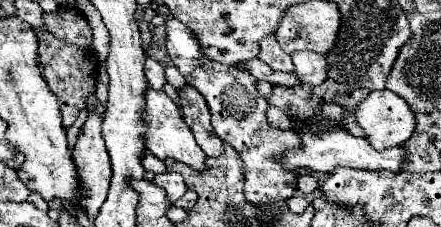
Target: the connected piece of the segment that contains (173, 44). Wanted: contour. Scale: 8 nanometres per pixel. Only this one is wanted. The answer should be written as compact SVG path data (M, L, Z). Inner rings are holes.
M167 19L167 53L173 65L181 71L185 81L195 87L211 109L211 125L215 133L229 143L245 163L245 197L255 205L263 205L277 199L289 199L297 193L297 175L291 169L279 165L279 153L283 149L297 149L299 135L295 129L271 127L267 121L267 101L255 89L255 77L237 65L223 65L211 61L199 49L199 41L187 25L177 19Z

